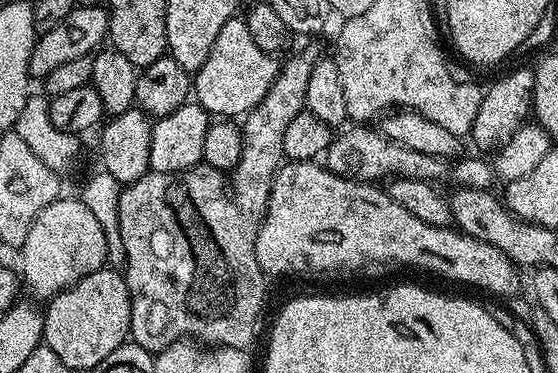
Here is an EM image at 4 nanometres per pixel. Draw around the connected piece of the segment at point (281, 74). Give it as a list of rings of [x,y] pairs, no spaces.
[[[310,43],[303,51],[296,52],[286,64],[283,62],[279,66],[268,93],[264,93],[264,101],[260,101],[260,105],[256,105],[244,117],[244,122],[241,124],[244,149],[240,153],[240,161],[231,171],[221,171],[203,161],[197,163],[195,167],[188,168],[187,171],[177,171],[176,173],[156,173],[149,170],[144,177],[140,177],[140,181],[127,183],[123,186],[118,202],[118,224],[120,225],[120,237],[122,238],[120,250],[126,255],[124,274],[130,294],[130,304],[132,305],[130,339],[137,343],[139,347],[151,353],[157,353],[165,350],[166,347],[171,347],[173,343],[185,340],[187,337],[202,345],[235,347],[241,351],[246,351],[253,345],[254,338],[258,335],[258,322],[262,319],[262,310],[266,307],[266,282],[268,282],[266,272],[260,269],[260,265],[256,261],[256,237],[258,236],[258,230],[262,228],[262,220],[266,217],[266,206],[270,200],[274,178],[284,162],[284,132],[288,124],[296,117],[296,113],[306,110],[308,77],[312,77],[312,69],[316,65],[316,61],[323,58],[323,55],[324,51],[321,51],[316,44]]]

